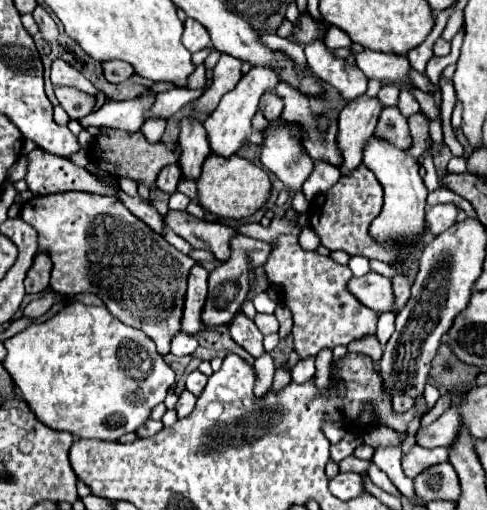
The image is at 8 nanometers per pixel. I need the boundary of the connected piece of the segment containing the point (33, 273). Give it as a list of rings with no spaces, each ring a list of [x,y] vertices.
[[[37,254],[33,260],[33,266],[27,272],[25,278],[25,292],[37,294],[49,288],[49,274],[51,274],[51,260],[45,254]]]

